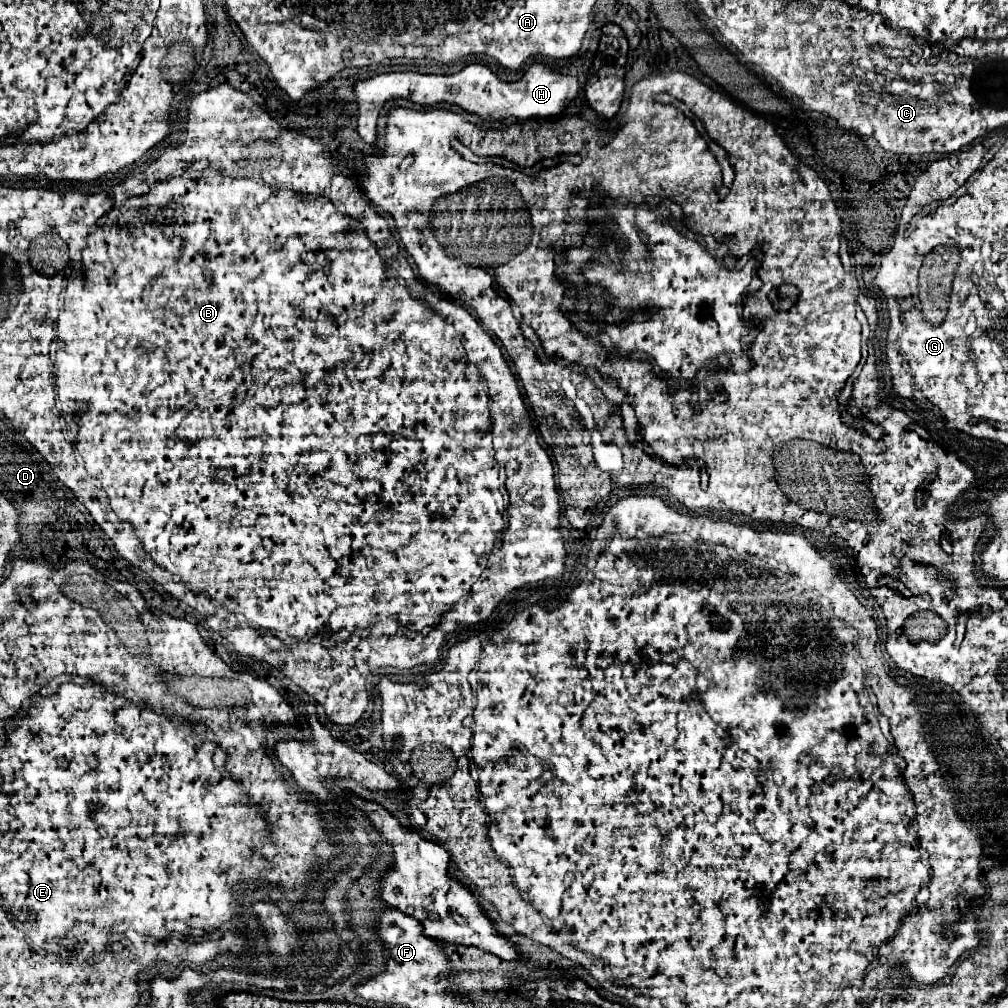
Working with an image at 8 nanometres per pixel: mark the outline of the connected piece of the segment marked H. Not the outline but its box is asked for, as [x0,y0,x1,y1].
[353,64,579,146]

